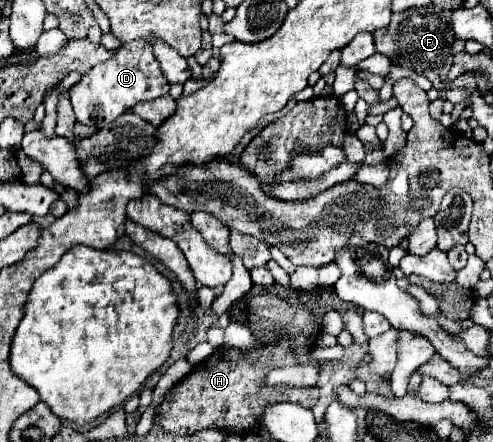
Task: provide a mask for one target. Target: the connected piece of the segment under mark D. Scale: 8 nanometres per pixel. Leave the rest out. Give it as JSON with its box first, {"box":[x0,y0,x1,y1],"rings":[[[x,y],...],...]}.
{"box":[70,39,170,129],"rings":[[[134,39],[130,43],[124,43],[116,51],[116,57],[84,73],[82,79],[76,83],[76,87],[72,87],[70,97],[72,97],[76,121],[84,125],[94,125],[100,129],[112,123],[118,115],[130,111],[136,103],[162,97],[168,93],[168,89],[170,89],[170,83],[160,71],[160,65],[152,53],[152,47],[142,39]]]}

